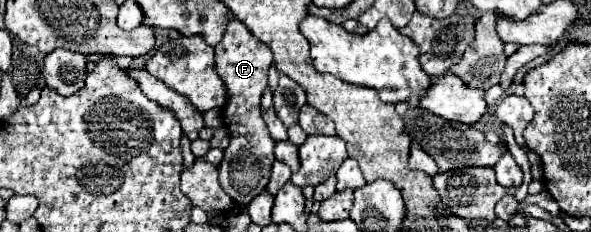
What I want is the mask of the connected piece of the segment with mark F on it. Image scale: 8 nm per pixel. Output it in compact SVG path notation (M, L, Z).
M238 19L228 23L224 39L214 47L216 51L216 71L224 77L228 85L230 101L224 107L224 125L230 131L230 145L224 151L224 161L220 163L220 185L238 203L248 205L256 195L260 195L270 179L274 163L274 145L264 119L260 115L260 97L268 87L268 69L272 65L272 51L268 45L260 43Z

